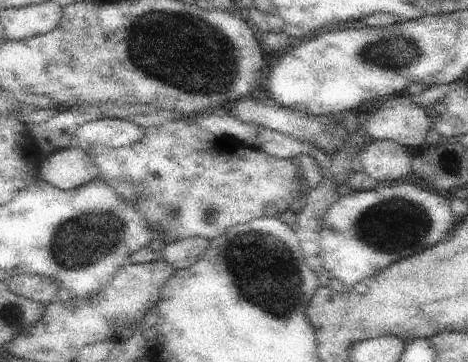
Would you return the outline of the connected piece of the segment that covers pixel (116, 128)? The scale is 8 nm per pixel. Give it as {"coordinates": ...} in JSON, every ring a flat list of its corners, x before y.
{"coordinates":[[98,118,82,124,82,127,78,128,73,138,76,145,84,148,95,147,96,145,105,148,119,148,136,143,144,135,144,131,145,128,120,118]]}

